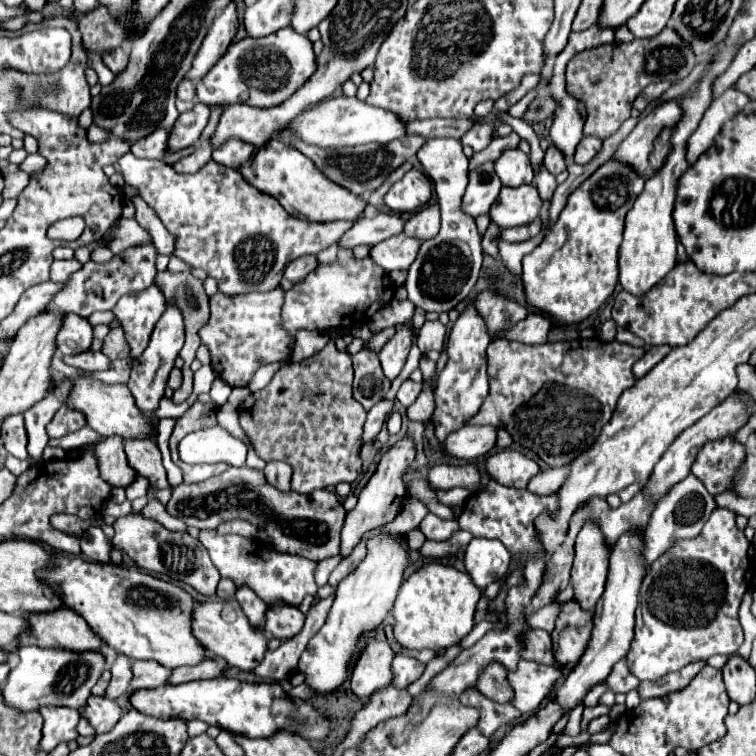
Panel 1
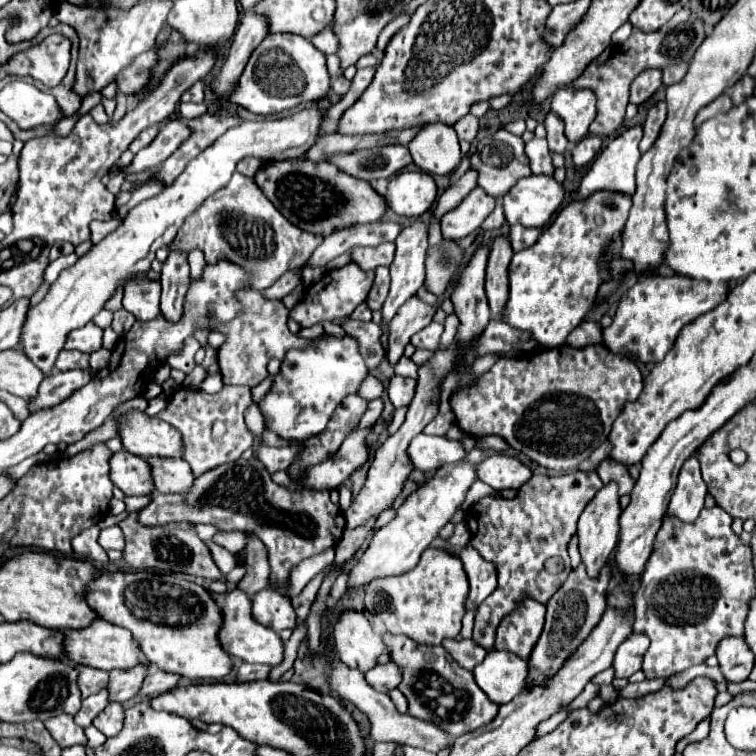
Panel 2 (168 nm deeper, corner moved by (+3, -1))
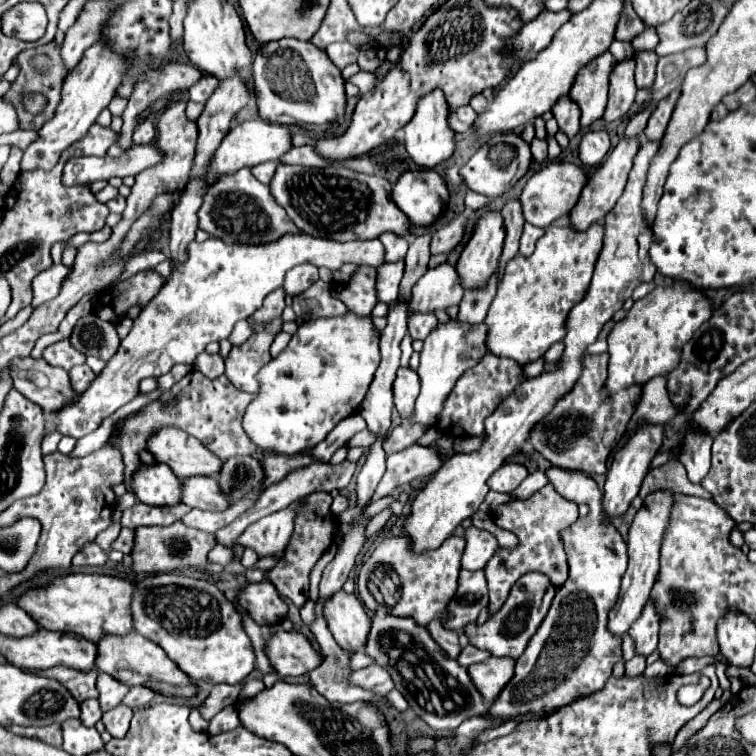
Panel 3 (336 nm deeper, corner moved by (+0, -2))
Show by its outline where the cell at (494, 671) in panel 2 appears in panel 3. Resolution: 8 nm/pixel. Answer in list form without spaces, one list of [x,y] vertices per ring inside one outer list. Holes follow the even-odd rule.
[[[488,657],[486,661],[468,667],[468,673],[476,689],[484,695],[486,703],[492,703],[492,699],[496,699],[496,695],[500,695],[500,691],[506,687],[508,679],[512,679],[514,665],[516,665],[514,659]]]

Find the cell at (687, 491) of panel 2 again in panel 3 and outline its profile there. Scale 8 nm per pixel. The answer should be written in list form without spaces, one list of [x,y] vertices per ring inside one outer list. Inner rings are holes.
[[[686,435],[686,445],[682,451],[682,465],[688,471],[688,479],[692,483],[702,483],[704,475],[708,473],[710,467],[710,445],[712,445],[712,435]]]

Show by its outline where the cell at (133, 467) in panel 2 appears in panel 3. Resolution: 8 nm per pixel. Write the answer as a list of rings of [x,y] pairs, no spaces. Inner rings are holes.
[[[142,463],[132,473],[130,489],[138,501],[148,505],[174,505],[180,501],[180,479],[162,463]]]

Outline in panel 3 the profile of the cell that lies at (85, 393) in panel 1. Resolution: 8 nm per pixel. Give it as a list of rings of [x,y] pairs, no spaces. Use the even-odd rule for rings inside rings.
[[[160,427],[152,431],[146,451],[150,451],[158,463],[166,463],[180,479],[192,475],[218,475],[222,467],[222,461],[198,439],[176,427]]]

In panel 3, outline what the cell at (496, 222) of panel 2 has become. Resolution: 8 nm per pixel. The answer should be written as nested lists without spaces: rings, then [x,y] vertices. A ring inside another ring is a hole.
[[[468,190],[464,203],[467,208],[474,209],[474,211],[480,211],[480,209],[488,207],[488,205],[490,205],[490,201],[492,201],[492,199],[488,199],[488,197],[484,197],[484,195]]]

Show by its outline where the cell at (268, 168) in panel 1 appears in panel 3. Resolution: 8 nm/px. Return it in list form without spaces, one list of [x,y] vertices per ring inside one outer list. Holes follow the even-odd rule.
[[[278,165],[270,183],[270,193],[284,207],[294,225],[312,237],[334,241],[376,239],[384,231],[404,235],[410,227],[408,217],[396,207],[390,181],[382,175],[366,175],[344,165],[336,167],[292,167]]]

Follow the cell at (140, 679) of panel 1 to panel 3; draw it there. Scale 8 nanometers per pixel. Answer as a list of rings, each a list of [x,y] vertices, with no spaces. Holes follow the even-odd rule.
[[[100,673],[100,675],[98,675],[96,687],[98,687],[98,691],[100,691],[100,697],[98,697],[98,699],[100,699],[102,711],[108,711],[108,709],[120,705],[122,699],[126,697],[126,693],[130,691],[130,687],[126,687],[124,683],[112,679],[112,677],[106,675],[106,673]]]

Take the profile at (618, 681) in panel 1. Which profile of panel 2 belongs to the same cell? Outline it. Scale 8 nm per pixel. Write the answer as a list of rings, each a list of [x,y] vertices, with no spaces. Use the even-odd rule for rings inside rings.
[[[631,634],[617,650],[613,668],[615,668],[615,678],[629,678],[637,670],[641,670],[643,656],[649,648],[649,638],[645,634]]]

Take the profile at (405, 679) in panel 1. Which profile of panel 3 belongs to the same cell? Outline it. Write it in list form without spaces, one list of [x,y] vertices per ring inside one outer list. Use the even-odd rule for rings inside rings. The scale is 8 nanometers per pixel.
[[[370,665],[366,669],[358,669],[350,675],[350,683],[364,687],[368,691],[374,691],[378,695],[388,695],[394,689],[394,681],[380,665]]]

